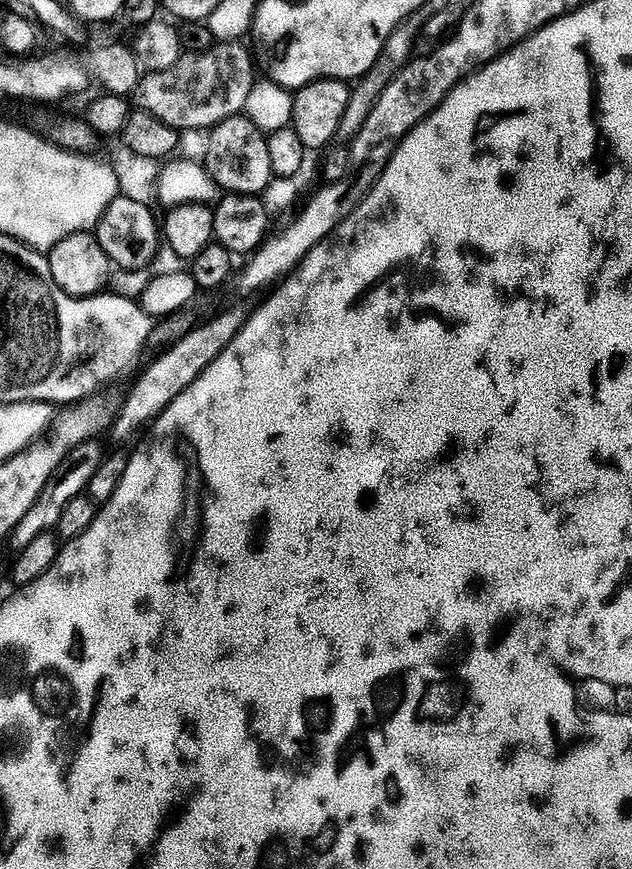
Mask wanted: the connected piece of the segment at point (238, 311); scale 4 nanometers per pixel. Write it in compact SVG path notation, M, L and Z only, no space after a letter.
M232 308L229 310L229 312L224 312L221 314L221 316L216 316L213 318L213 320L208 320L205 322L205 324L198 325L197 328L195 325L195 327L193 327L191 330L185 332L183 336L179 337L179 339L177 339L175 343L173 343L176 345L174 345L173 348L166 349L165 352L162 353L161 356L158 357L157 360L154 361L153 364L150 365L144 373L141 374L140 381L138 381L132 389L127 389L126 395L124 397L124 408L118 414L116 421L112 423L112 429L110 429L110 431L106 434L107 439L112 439L114 442L113 445L124 446L128 444L126 443L127 440L130 439L131 436L134 435L140 427L143 426L143 424L145 424L145 426L151 425L153 421L155 421L157 416L161 416L161 414L163 414L164 411L167 410L167 408L170 406L170 402L174 402L174 398L178 398L178 394L182 394L183 392L185 392L185 390L188 389L190 385L192 385L192 381L197 380L198 377L200 377L201 374L206 371L206 369L208 369L210 365L212 365L216 361L216 359L220 357L220 355L222 354L222 350L226 350L226 346L230 346L230 342L234 342L234 338L239 334L241 330L244 329L244 323L247 322L249 315L249 309L246 310L244 308Z

